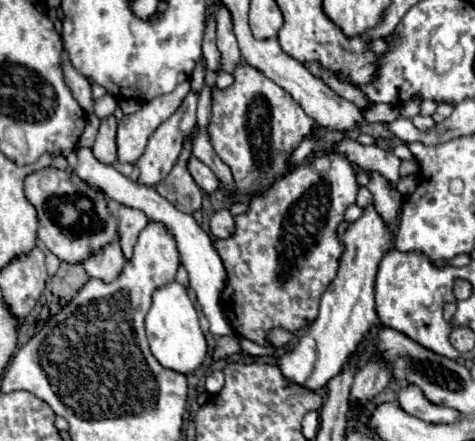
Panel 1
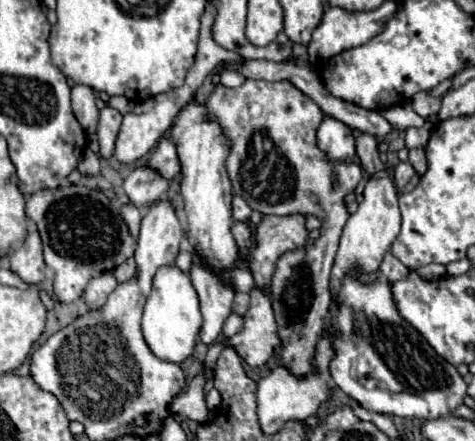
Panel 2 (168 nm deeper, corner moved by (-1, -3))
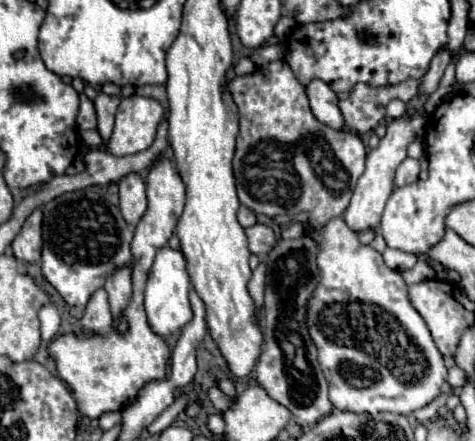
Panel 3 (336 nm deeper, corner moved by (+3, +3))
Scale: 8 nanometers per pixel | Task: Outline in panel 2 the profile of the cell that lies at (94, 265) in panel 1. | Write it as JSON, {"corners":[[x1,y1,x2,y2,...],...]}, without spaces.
{"corners":[[103,271,103,275,91,279,91,283,87,283,85,287,85,301,89,305,89,309,97,309,105,303,107,295,117,287,117,279,113,275,113,271]]}

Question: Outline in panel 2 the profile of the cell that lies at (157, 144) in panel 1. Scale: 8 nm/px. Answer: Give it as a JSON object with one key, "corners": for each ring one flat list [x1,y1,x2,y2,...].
{"corners":[[135,167,125,177,123,189,133,205,147,207,167,195,169,181,163,179,163,175,155,175,155,171,147,171,147,167]]}

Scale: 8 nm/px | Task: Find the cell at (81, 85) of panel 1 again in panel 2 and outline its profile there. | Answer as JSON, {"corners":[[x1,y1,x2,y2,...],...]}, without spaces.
{"corners":[[75,85,71,89,71,103,73,103,73,113,77,121,81,123,81,127,87,131,87,135,93,135,97,129,97,119,99,119,93,89,87,85]]}

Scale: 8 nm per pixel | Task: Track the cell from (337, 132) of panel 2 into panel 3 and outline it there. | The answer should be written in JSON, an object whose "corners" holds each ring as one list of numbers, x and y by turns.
{"corners":[[311,79,307,83,307,97,311,103,311,111,321,123,333,129,343,129,343,115,339,113,339,107,337,107,339,99,325,81]]}

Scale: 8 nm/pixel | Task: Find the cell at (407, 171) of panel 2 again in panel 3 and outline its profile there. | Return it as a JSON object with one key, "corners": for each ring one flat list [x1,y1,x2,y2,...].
{"corners":[[407,157,399,167,397,167,397,173,395,173,395,185,397,187,403,187,403,185,409,185,413,181,419,179,419,161,417,159,411,159]]}

